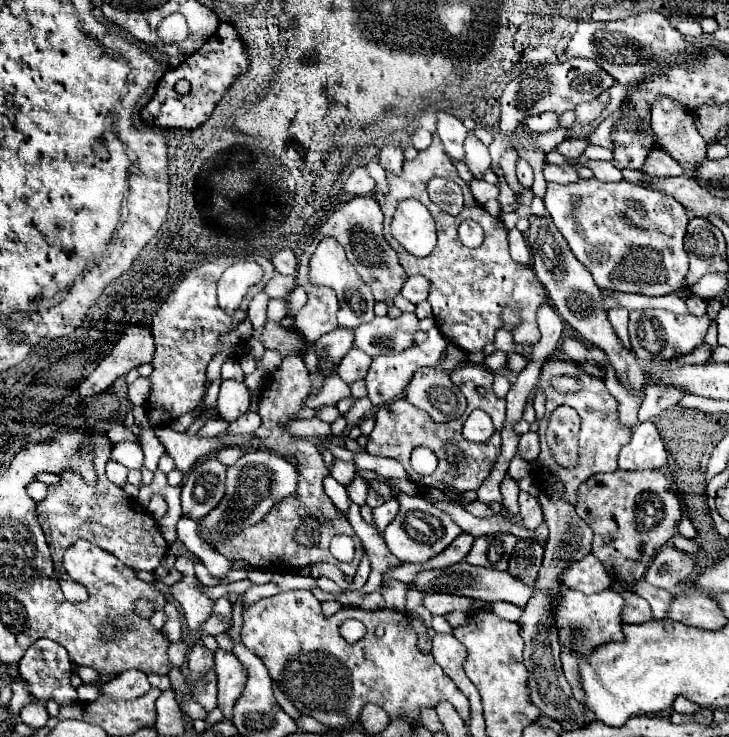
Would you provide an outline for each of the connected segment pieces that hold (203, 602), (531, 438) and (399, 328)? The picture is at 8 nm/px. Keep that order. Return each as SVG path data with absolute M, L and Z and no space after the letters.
M176 558L176 564L174 564L174 568L176 568L176 570L180 570L180 572L182 572L182 574L184 574L184 580L182 580L182 582L176 582L176 584L174 584L174 586L172 586L172 596L174 596L174 600L176 600L176 602L178 602L178 604L180 604L180 608L182 608L182 612L184 612L184 618L186 618L186 622L187 622L187 625L188 627L191 629L191 630L197 630L197 631L200 631L202 636L200 636L200 640L202 640L202 644L206 644L206 648L210 648L210 650L212 650L212 652L214 652L214 650L216 650L216 648L218 648L218 642L216 642L216 638L214 638L214 636L210 636L210 634L203 634L202 631L201 631L201 625L203 622L206 621L206 618L208 618L208 616L210 616L211 614L211 611L212 611L212 606L214 604L212 604L212 599L211 598L208 598L208 596L206 596L206 594L202 594L202 592L200 592L200 590L198 590L198 588L196 588L196 576L194 576L194 564L192 564L192 562L190 562L190 560L188 560L188 558Z
M526 432L520 436L520 446L518 446L518 452L528 460L536 460L538 458L538 452L540 452L540 444L538 444L538 432Z
M404 312L396 320L390 320L388 316L374 318L354 330L354 348L360 348L368 356L394 354L412 346L416 330L418 318L412 312Z

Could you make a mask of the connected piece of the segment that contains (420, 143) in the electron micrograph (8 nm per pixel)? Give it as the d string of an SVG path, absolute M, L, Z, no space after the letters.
M418 128L412 136L412 144L416 150L426 150L430 146L430 142L432 142L432 132L426 128Z

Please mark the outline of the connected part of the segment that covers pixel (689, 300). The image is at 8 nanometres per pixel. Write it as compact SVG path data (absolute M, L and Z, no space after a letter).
M691 295L686 298L686 305L688 308L689 314L695 316L702 316L706 314L707 311L707 302L696 295Z

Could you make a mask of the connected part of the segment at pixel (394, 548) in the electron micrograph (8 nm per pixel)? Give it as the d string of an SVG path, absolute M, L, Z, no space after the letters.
M398 494L400 512L398 516L386 526L384 540L390 548L390 552L402 560L402 562L426 562L432 556L440 554L446 546L452 544L456 536L460 536L460 526L452 522L452 518L446 512L440 512L434 504L424 500L422 496L406 496Z

